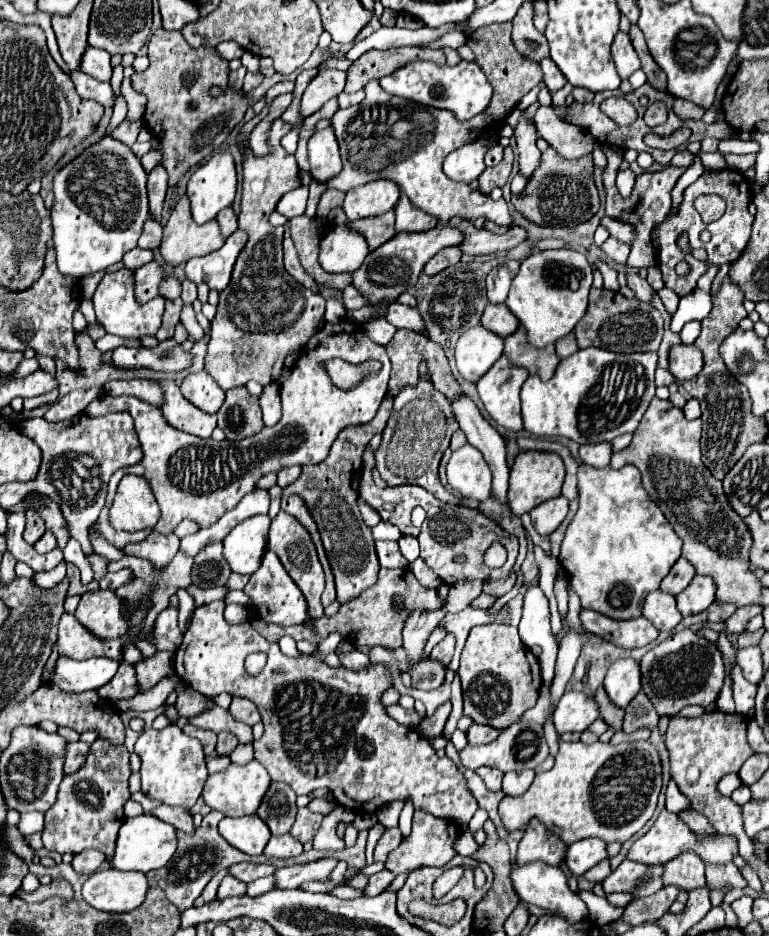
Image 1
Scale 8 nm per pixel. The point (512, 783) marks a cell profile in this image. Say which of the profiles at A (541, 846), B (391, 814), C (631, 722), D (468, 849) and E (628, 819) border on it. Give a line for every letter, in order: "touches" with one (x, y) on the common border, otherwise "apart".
A: apart
B: apart
C: apart
D: apart
E: touches (525, 791)

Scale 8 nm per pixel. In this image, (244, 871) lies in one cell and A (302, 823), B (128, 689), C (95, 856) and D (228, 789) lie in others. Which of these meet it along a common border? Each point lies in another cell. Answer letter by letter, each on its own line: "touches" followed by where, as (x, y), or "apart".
A: apart
B: apart
C: apart
D: apart

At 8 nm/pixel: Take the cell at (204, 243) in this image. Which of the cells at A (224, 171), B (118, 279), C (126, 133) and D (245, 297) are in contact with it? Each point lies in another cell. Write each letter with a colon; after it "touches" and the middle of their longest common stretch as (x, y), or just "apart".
A: touches (192, 214)
B: apart
C: apart
D: apart

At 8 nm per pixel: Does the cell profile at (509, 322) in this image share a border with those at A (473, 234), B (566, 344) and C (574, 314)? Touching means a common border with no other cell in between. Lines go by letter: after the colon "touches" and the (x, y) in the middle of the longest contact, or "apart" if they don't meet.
A: apart
B: apart
C: touches (512, 313)

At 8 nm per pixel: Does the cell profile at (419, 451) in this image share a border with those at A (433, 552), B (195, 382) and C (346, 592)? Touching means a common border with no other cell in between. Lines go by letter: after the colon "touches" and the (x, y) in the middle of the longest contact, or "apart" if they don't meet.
A: touches (428, 491)
B: apart
C: touches (389, 415)

